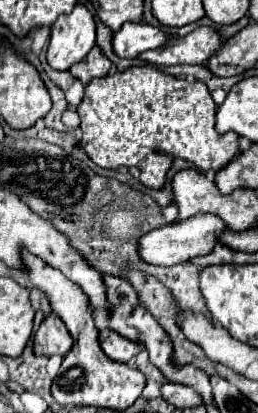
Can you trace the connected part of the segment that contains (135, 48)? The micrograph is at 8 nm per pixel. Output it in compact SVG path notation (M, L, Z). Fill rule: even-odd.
M125 23L121 31L113 35L113 49L119 57L139 57L149 49L157 49L167 45L171 39L161 27L153 27L147 23Z

